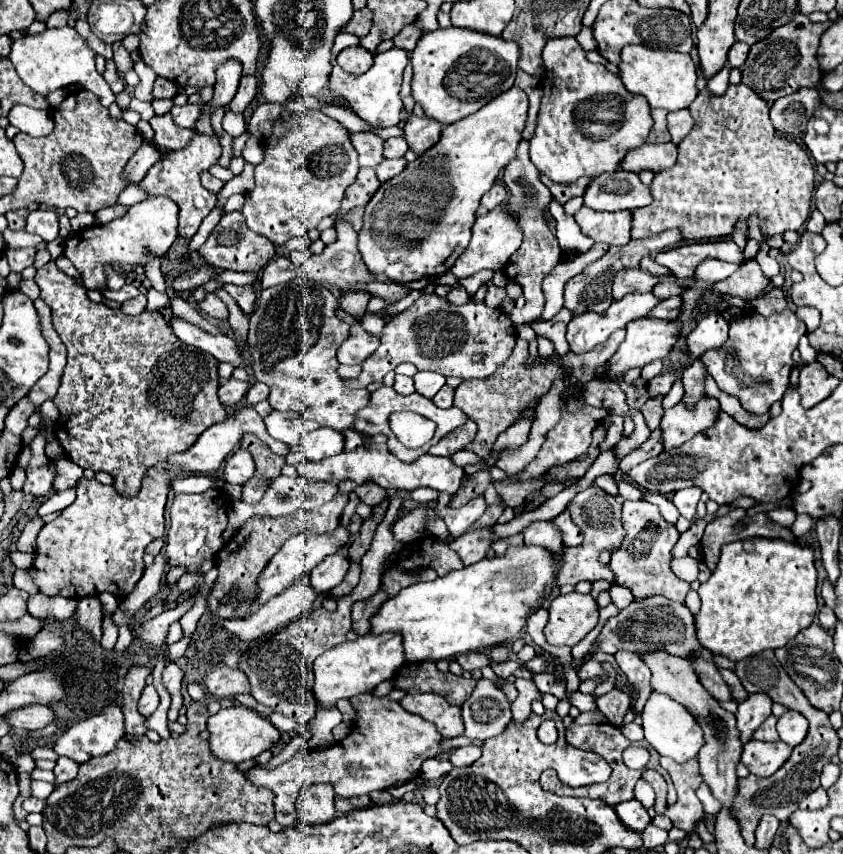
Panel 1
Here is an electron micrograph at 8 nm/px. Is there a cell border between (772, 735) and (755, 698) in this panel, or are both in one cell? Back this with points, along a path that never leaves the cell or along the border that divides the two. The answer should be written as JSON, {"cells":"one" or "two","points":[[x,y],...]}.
{"cells":"two","points":[[753,738],[755,732],[758,730],[758,727],[760,727],[760,725],[762,725],[762,723],[764,723],[764,721],[772,714]]}

